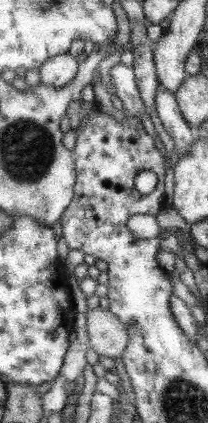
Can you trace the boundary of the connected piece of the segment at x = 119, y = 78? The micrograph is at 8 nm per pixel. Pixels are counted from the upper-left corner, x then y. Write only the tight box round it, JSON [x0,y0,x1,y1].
[110,63,147,119]

